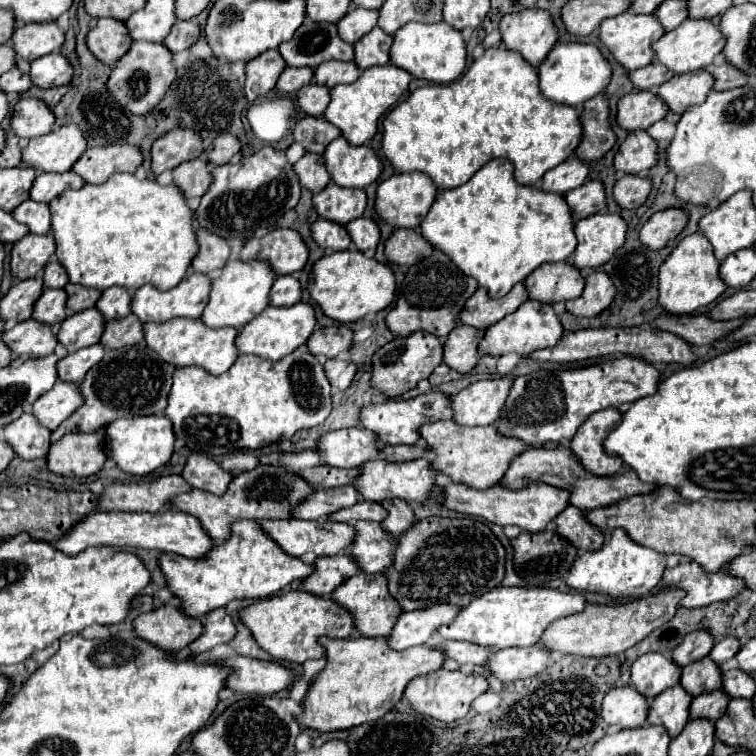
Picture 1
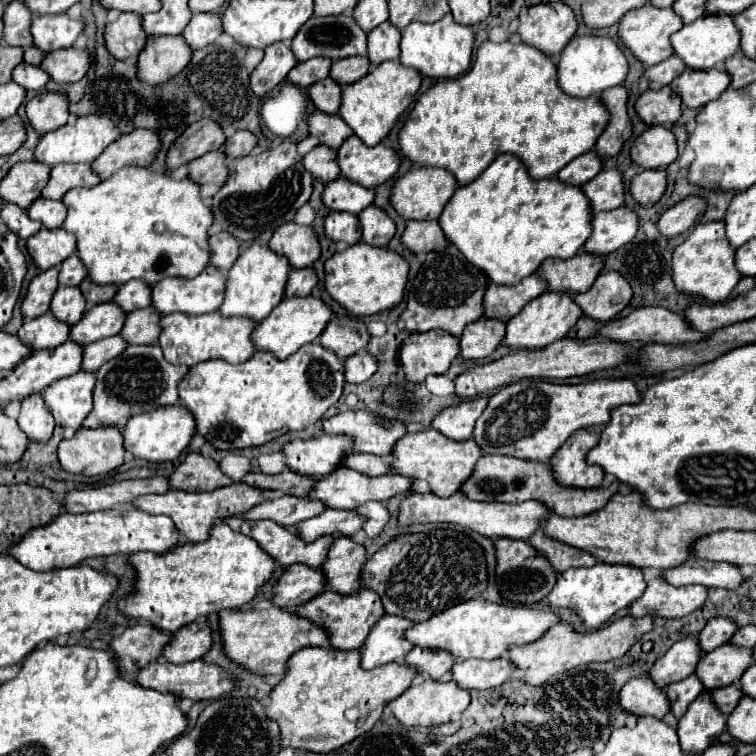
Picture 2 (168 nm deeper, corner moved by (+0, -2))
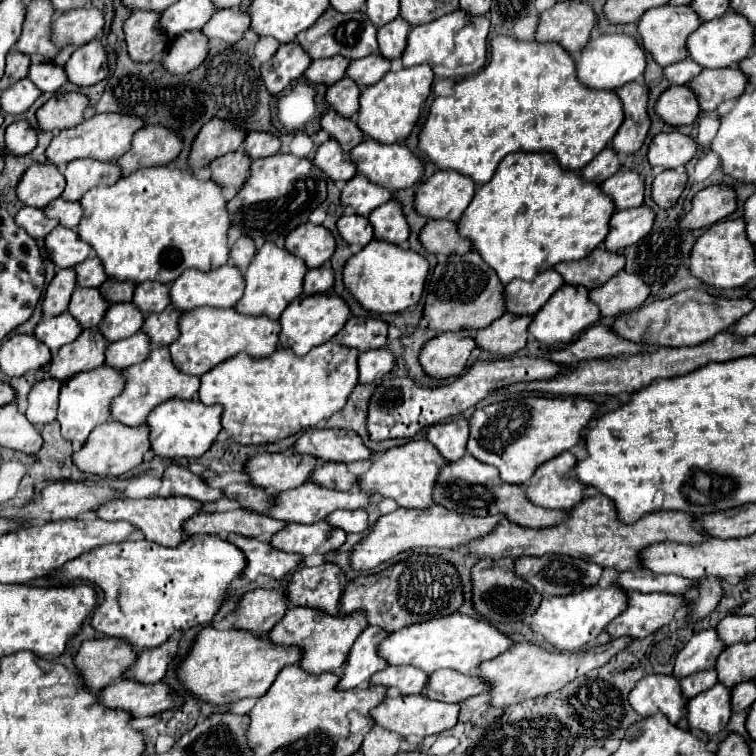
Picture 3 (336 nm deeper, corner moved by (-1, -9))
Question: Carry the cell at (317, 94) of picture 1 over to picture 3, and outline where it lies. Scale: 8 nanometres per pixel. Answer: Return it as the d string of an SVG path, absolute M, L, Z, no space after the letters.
M342 78L336 84L328 86L326 90L326 102L342 118L352 118L358 112L358 96L360 96L360 88L350 78Z

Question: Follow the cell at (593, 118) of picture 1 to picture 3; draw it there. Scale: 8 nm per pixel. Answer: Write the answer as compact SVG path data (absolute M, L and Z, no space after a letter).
M630 82L616 90L616 94L624 106L624 122L612 138L612 148L618 154L634 154L644 144L650 128L650 118L646 112L648 88L640 82Z

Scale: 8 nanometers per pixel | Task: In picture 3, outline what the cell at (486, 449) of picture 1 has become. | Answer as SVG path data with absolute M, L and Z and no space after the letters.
M412 440L404 446L390 448L372 458L372 466L366 474L360 476L360 488L370 494L380 494L384 498L394 498L402 508L430 508L434 506L432 490L434 480L438 480L438 472L448 462L442 460L438 448L434 448L426 440Z

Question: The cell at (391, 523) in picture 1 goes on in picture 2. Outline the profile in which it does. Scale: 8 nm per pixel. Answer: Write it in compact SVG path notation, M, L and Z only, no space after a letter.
M369 501L365 505L359 505L355 509L355 513L365 517L363 531L367 533L367 537L377 537L381 533L381 529L385 527L385 523L389 521L389 513L387 513L385 505L377 503L377 501Z

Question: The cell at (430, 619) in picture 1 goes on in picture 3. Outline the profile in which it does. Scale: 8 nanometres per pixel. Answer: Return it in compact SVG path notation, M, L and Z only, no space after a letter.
M368 626L358 640L354 642L350 656L346 660L346 670L342 674L342 680L338 684L338 688L346 690L346 688L356 688L356 686L364 686L370 682L370 678L386 668L386 660L382 660L382 656L378 656L378 644L388 636L390 632L378 628L378 626Z

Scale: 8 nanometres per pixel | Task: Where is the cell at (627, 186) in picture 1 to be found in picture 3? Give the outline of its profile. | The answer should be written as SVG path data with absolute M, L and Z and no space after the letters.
M664 170L654 176L652 182L652 200L660 208L672 208L686 186L686 172L684 170Z

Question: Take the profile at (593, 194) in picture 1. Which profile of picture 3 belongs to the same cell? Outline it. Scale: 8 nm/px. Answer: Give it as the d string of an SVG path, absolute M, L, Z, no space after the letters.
M618 170L600 184L600 190L610 196L616 210L640 206L644 200L644 180L636 172Z

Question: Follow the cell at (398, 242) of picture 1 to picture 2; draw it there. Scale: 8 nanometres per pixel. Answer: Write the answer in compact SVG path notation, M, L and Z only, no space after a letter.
M409 221L403 233L403 245L413 253L441 251L447 247L447 237L439 227L439 221Z

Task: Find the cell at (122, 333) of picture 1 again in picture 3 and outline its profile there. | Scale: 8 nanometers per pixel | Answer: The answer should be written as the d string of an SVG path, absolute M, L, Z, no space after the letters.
M168 306L158 314L146 314L144 324L142 324L142 332L146 332L146 336L150 338L150 342L154 346L158 346L158 344L168 346L180 336L178 316L180 316L180 312L174 310L174 306Z

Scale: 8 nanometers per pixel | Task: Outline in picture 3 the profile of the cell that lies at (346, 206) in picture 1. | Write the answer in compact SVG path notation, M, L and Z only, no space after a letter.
M356 174L346 182L340 194L340 204L344 208L352 208L358 216L368 216L374 208L382 206L390 200L390 192L386 188L378 188L368 182L362 174Z

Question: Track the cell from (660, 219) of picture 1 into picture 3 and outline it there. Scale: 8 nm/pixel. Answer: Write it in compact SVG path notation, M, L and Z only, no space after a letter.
M708 186L694 196L692 210L680 216L682 228L706 228L736 210L736 194L728 186Z

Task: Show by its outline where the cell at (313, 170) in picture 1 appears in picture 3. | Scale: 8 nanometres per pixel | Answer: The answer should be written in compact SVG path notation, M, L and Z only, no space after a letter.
M332 138L318 148L318 152L314 156L314 164L338 186L346 184L356 174L356 168L350 162L350 156L346 152L342 152L340 144Z

